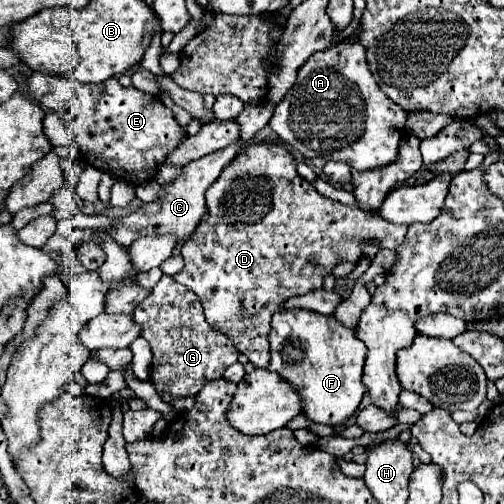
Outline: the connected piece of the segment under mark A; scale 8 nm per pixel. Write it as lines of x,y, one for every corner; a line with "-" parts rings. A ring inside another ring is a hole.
342,40
336,46
312,54
312,58
300,68
298,80
294,88
284,96
282,102
278,102
274,116
270,120
270,128
290,146
294,146
304,158
316,158
322,156
324,160
342,160
354,170
374,170
388,166
390,162
396,162
398,158
398,144
402,138
402,132
406,128
408,112
396,106
376,84
372,78
364,48
354,40
-
328,116
338,116
338,132
330,126
326,120

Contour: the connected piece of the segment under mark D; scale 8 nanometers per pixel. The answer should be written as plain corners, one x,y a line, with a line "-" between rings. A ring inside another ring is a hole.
262,140
262,142
252,142
248,144
246,150
242,150
224,170
222,174
218,176
218,180
206,190
206,206
208,206
208,218
204,222
198,224
198,228
194,230
194,234
184,242
182,246
182,258
184,258
184,268
174,274
172,278
180,284
184,284
188,290
192,290
202,306
204,306
204,314
206,314
206,322
216,328
218,332
226,334
232,344
236,346
236,350
240,354
246,354
248,360
254,364
254,368
266,368
268,362
270,362
270,350
268,350
268,332
270,332
270,318
272,314
280,308
280,304
284,300
288,300
290,296
296,296
296,294
306,294
306,292
312,292
312,290
318,290
322,288
322,280
326,274
332,272
332,266
338,262
338,260
350,260
350,262
358,262
362,258
362,244
366,242
376,242
380,248
388,248
388,250
394,250
396,246
400,246
400,242
404,242
404,236
406,236
406,226
398,226
398,224
390,224
386,222
384,218
380,218
378,214
364,214
360,208
352,208
352,206
344,206
336,200
330,200
322,194
316,192
316,188
302,180
296,172
296,158
282,146
282,144
276,144
276,142
270,142
270,140

